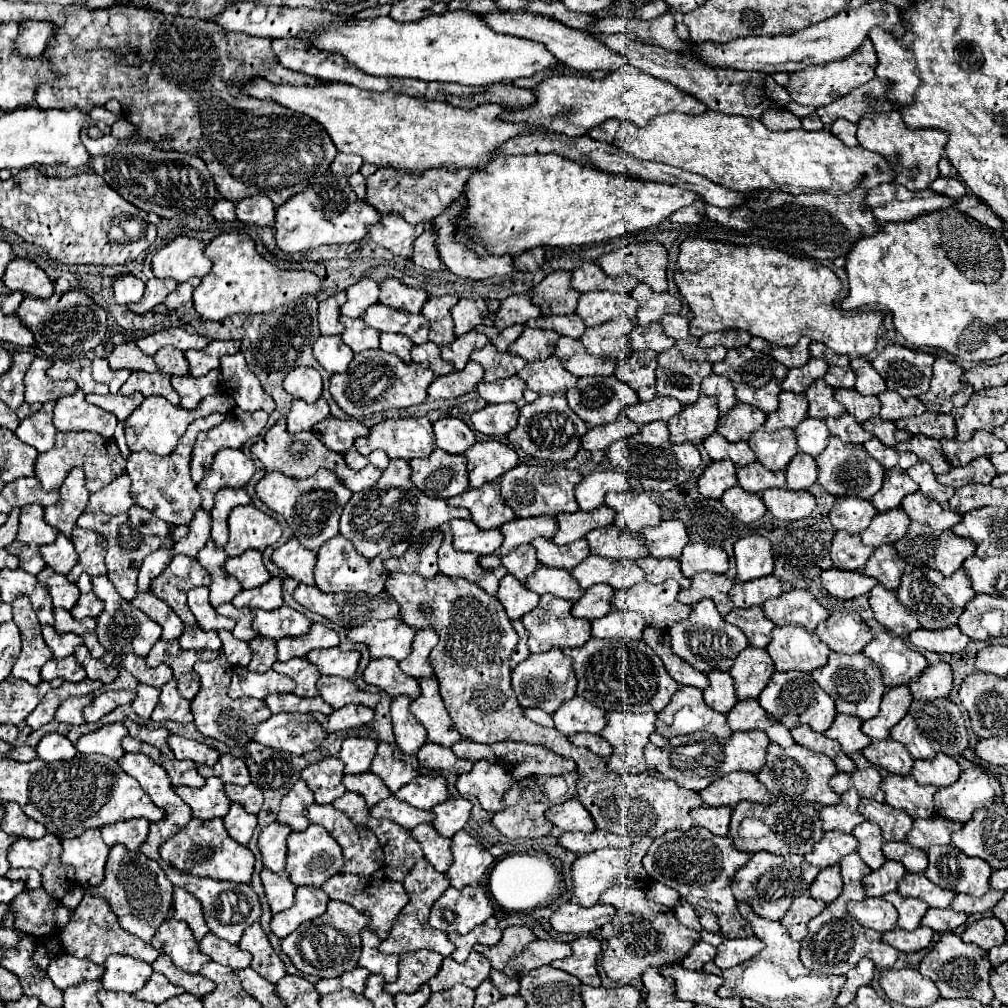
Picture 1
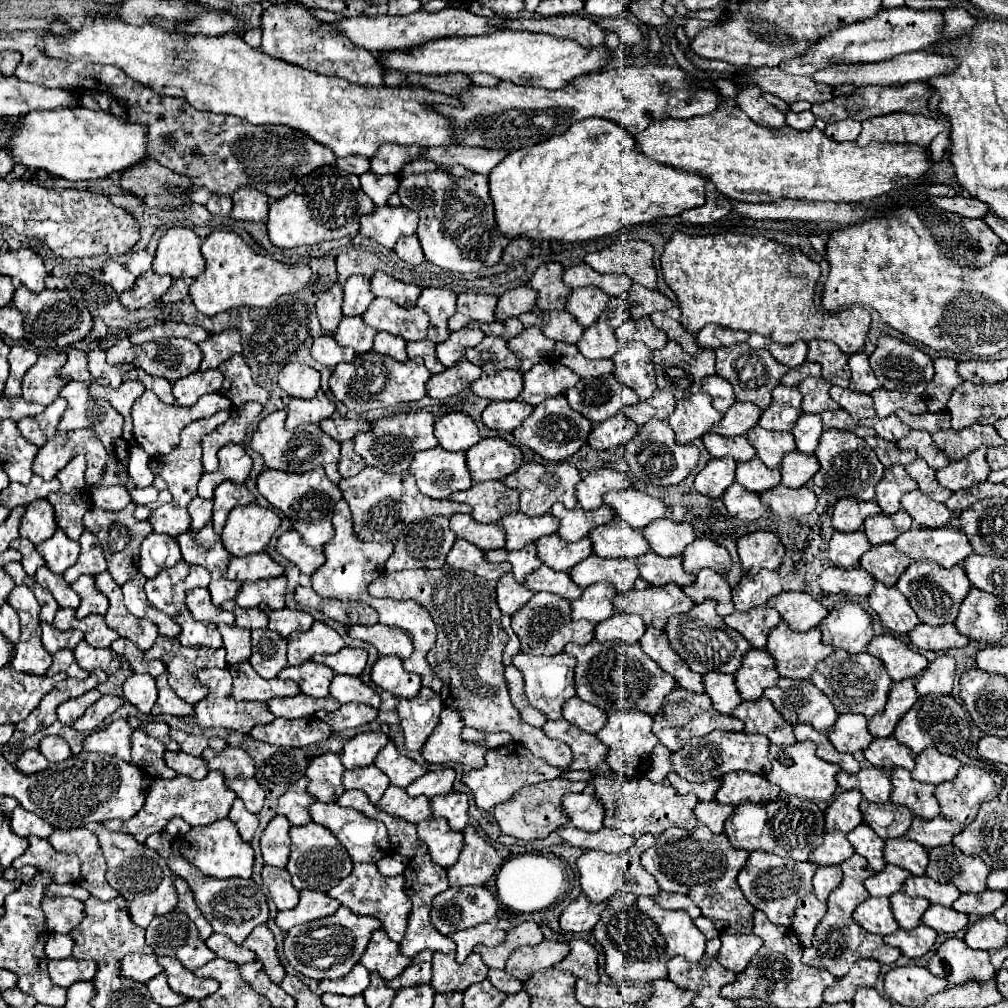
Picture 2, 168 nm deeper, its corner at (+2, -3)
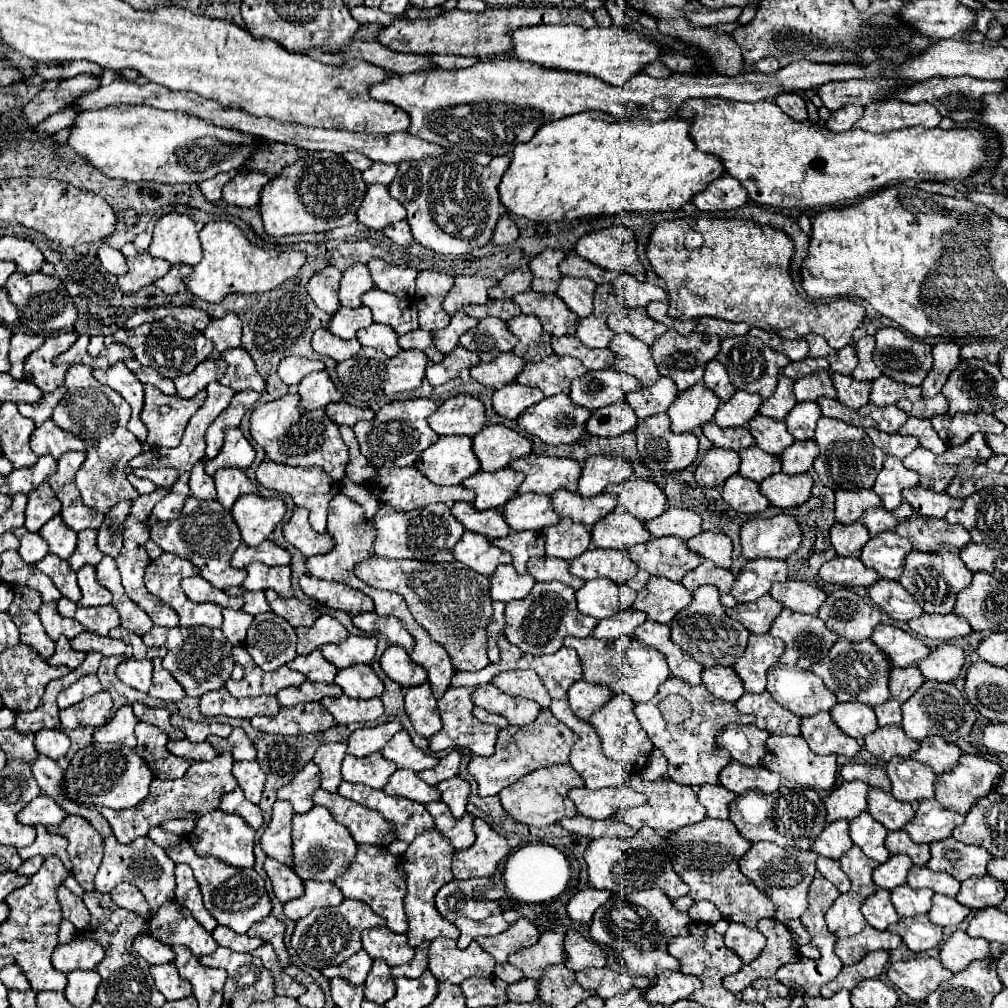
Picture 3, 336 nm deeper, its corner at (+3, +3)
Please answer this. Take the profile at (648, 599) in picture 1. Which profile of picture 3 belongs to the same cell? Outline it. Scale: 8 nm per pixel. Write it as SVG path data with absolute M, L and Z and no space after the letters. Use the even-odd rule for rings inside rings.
M650 576L648 586L638 592L632 608L642 610L654 622L670 622L684 606L692 602L692 592L688 592L682 584L672 582L668 578Z

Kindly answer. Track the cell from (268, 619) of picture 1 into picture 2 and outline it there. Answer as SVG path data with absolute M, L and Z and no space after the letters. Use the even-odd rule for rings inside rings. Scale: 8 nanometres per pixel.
M263 606L263 610L269 616L269 628L277 630L285 638L291 636L297 630L309 630L315 622L315 618L309 612L303 612L303 610L291 610L291 608L269 610L267 606Z

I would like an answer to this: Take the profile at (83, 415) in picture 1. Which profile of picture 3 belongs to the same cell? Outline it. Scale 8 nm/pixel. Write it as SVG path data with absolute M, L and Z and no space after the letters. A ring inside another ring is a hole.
M84 364L70 366L70 370L66 372L66 394L60 400L60 406L56 406L52 420L60 428L80 438L98 440L98 448L88 452L88 456L94 456L94 458L86 458L86 462L80 466L76 474L76 486L86 506L104 514L116 502L134 500L140 496L138 490L128 482L124 472L128 468L128 462L140 454L138 438L126 428L126 422L130 420L130 406L110 386L100 384L92 376L90 366L84 366Z

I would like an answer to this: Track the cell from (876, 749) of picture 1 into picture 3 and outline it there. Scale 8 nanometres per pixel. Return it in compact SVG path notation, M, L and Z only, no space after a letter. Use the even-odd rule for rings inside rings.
M884 726L872 732L868 738L864 738L866 750L878 758L888 762L894 756L910 758L914 750L918 750L918 742L908 738L900 726Z

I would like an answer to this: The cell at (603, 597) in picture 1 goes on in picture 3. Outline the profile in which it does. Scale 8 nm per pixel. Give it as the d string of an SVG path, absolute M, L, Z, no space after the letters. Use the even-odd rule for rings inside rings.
M598 578L588 580L578 592L578 610L592 618L606 618L622 610L622 604L618 600L618 584L610 578Z

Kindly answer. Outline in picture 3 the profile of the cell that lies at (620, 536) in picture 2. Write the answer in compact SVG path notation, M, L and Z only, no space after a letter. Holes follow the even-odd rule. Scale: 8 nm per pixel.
M620 504L604 520L596 522L590 534L596 548L630 548L638 542L650 540L644 522L628 514Z

